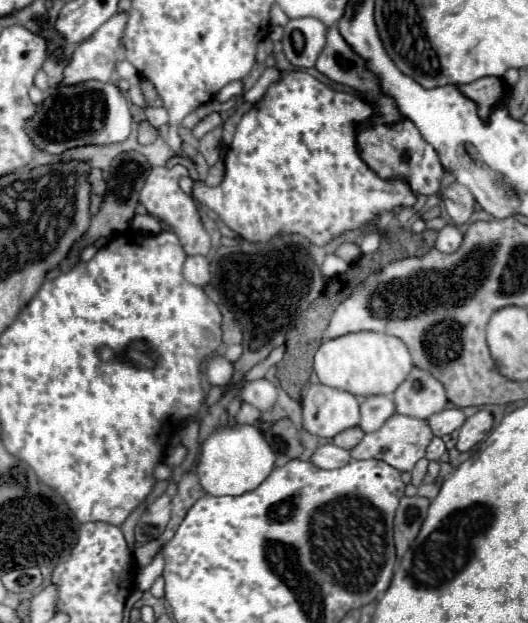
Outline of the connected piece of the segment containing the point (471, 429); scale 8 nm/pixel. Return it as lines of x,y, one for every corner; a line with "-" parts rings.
479,410
471,418
467,418
465,424
461,426
461,432
459,432
455,448
459,452
471,450
475,444
479,444
489,434
491,426
493,426
493,416
487,410

